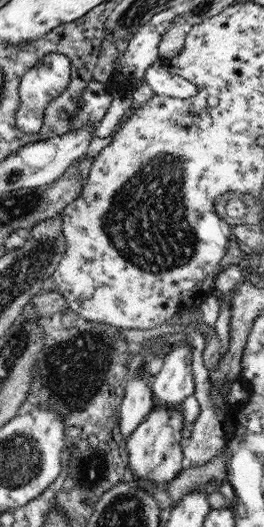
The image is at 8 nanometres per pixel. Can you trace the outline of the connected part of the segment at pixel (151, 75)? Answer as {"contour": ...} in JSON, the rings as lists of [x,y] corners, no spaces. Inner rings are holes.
{"contour":[[[156,61],[146,69],[144,79],[153,89],[156,99],[179,100],[188,99],[196,95],[197,89],[186,78],[170,73],[164,62]]]}

